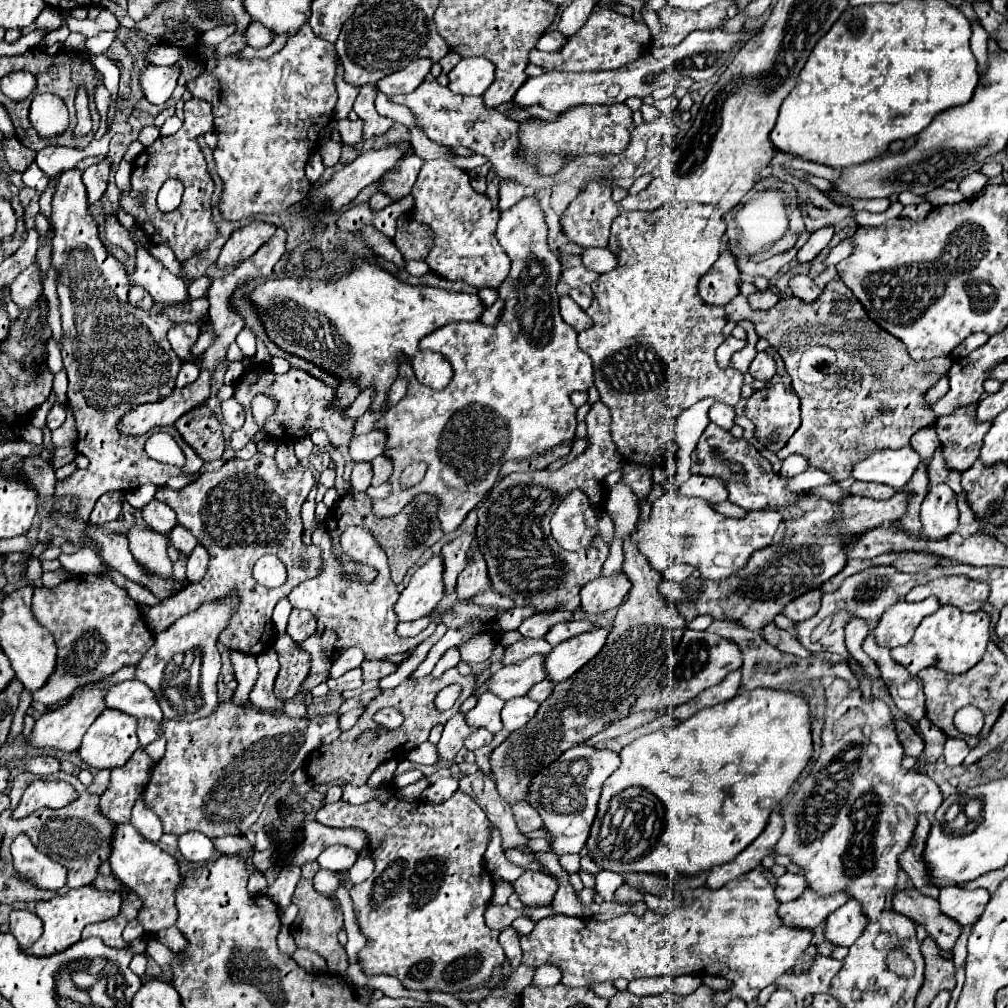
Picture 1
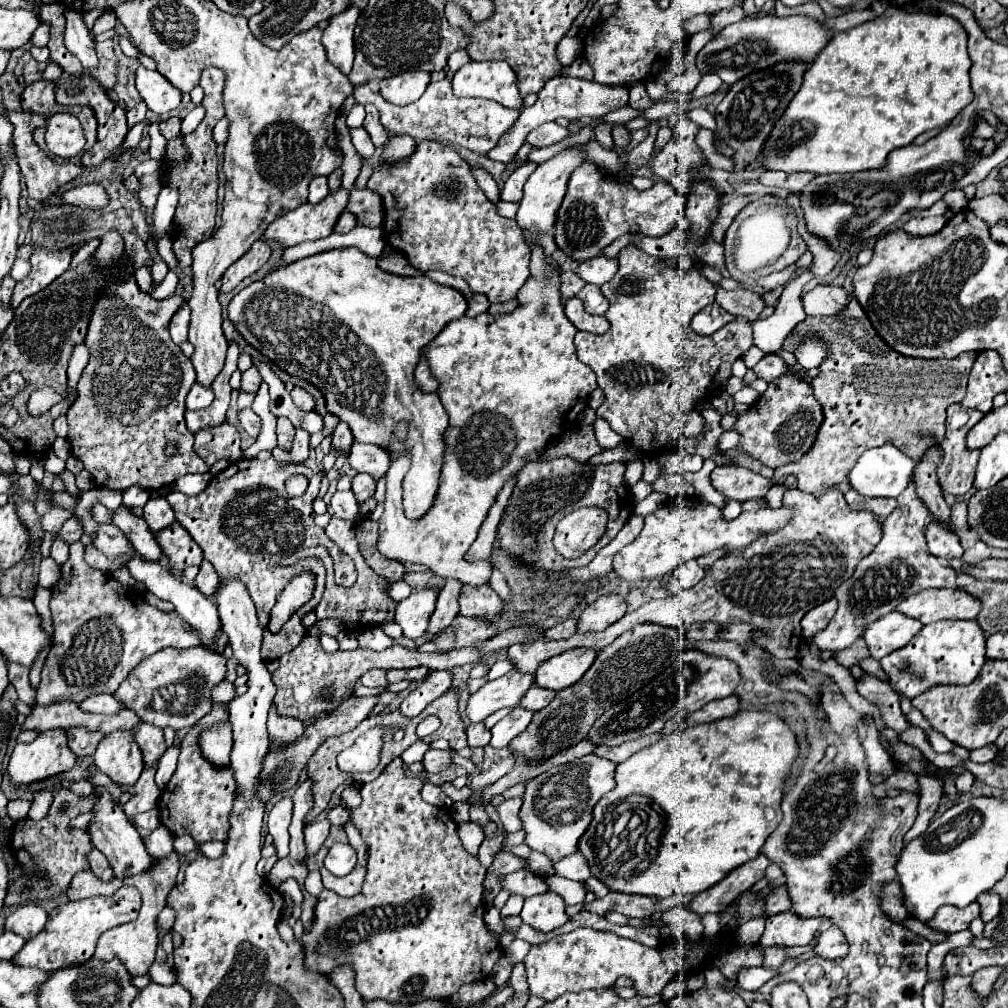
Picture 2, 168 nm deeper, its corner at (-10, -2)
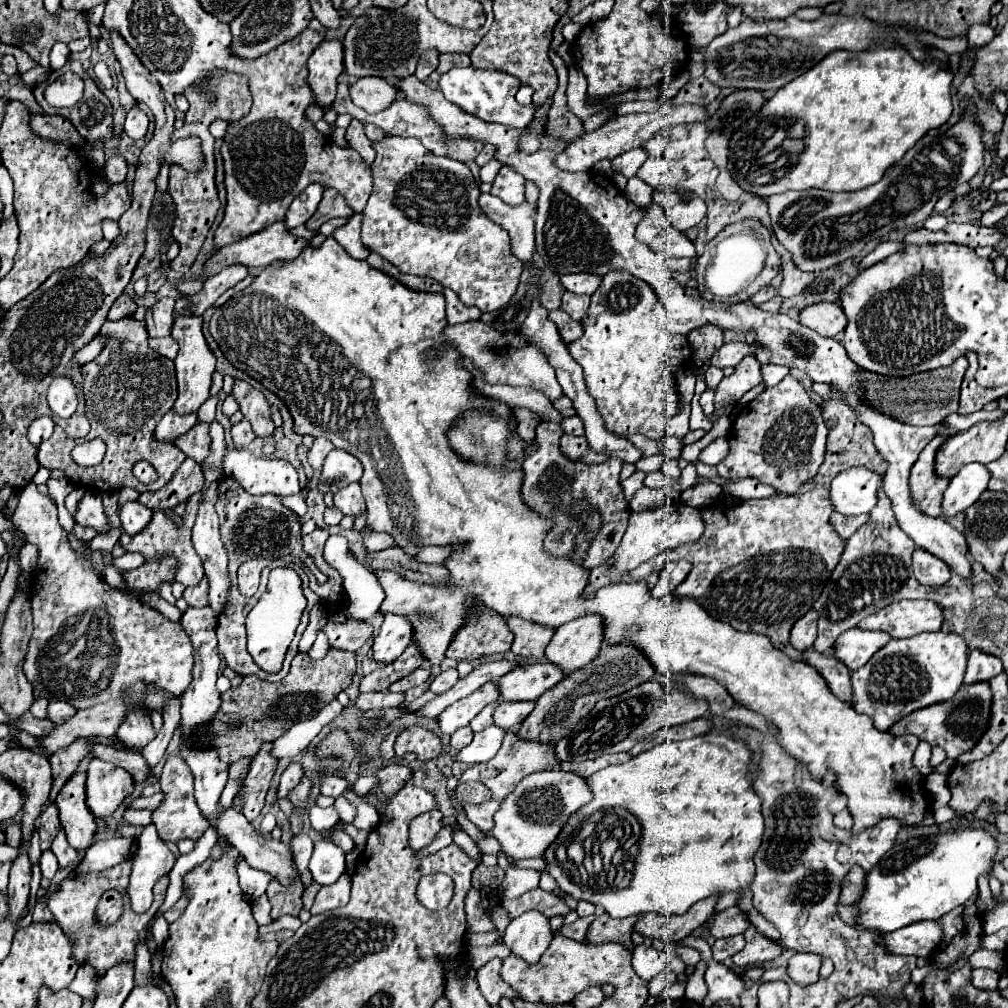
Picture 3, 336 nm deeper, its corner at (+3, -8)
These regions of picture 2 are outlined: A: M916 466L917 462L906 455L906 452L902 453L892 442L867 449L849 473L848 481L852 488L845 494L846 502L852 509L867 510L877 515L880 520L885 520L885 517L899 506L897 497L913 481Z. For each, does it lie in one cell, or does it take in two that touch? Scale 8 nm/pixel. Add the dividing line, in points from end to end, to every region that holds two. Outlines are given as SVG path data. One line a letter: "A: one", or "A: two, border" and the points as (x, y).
A: two, border (852, 488), (861, 495), (891, 496), (896, 498)

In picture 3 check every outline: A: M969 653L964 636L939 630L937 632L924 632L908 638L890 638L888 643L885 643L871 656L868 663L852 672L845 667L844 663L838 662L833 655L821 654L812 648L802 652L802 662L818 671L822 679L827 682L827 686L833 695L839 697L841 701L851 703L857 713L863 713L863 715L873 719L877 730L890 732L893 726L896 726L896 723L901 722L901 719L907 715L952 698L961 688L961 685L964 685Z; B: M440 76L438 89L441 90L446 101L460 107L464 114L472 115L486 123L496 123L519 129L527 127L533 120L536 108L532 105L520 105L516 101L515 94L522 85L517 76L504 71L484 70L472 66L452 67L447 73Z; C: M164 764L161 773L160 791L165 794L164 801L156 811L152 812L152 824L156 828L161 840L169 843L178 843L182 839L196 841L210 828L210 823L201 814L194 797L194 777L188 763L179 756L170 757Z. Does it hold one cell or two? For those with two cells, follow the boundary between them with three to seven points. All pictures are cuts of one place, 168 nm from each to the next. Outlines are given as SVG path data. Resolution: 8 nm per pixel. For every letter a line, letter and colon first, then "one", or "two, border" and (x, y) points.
A: two, border (851, 672), (849, 675), (850, 702)
B: one
C: one

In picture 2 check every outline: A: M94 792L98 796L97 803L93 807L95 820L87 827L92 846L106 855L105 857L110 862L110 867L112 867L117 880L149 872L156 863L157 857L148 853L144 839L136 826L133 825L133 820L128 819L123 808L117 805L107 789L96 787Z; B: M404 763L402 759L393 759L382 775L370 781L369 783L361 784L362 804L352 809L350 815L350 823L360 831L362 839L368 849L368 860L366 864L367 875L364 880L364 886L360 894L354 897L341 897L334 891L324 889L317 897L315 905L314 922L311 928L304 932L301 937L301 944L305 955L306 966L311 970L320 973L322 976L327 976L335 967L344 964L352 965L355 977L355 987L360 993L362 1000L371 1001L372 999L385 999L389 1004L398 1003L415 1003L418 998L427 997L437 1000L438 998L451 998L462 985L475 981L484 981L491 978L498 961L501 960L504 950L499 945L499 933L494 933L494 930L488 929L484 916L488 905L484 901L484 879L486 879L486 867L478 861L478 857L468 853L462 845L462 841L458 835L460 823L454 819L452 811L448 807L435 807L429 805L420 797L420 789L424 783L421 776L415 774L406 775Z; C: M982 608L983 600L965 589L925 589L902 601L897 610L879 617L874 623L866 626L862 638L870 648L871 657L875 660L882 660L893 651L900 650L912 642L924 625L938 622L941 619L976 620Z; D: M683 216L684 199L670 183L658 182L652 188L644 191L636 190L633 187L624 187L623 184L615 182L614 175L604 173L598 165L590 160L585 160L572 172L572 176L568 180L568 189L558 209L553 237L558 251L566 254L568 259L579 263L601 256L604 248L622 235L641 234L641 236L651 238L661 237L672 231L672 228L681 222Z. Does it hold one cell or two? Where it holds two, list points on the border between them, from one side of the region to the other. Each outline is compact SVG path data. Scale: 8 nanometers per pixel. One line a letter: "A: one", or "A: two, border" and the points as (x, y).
A: one
B: one
C: two, border (896, 610), (913, 616), (923, 625)
D: one

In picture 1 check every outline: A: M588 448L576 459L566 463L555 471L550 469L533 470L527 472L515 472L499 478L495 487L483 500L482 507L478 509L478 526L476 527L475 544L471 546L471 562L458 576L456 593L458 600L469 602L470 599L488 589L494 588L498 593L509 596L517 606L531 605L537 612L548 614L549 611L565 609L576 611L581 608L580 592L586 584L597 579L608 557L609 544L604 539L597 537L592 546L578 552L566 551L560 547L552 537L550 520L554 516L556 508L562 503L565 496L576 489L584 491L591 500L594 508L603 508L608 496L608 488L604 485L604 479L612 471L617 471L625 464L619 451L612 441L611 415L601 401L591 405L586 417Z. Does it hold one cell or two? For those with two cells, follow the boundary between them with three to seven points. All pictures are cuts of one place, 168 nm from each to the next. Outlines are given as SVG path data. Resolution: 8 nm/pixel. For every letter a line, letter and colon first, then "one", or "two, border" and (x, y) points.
A: two, border (475, 544), (485, 561), (487, 575), (492, 587)

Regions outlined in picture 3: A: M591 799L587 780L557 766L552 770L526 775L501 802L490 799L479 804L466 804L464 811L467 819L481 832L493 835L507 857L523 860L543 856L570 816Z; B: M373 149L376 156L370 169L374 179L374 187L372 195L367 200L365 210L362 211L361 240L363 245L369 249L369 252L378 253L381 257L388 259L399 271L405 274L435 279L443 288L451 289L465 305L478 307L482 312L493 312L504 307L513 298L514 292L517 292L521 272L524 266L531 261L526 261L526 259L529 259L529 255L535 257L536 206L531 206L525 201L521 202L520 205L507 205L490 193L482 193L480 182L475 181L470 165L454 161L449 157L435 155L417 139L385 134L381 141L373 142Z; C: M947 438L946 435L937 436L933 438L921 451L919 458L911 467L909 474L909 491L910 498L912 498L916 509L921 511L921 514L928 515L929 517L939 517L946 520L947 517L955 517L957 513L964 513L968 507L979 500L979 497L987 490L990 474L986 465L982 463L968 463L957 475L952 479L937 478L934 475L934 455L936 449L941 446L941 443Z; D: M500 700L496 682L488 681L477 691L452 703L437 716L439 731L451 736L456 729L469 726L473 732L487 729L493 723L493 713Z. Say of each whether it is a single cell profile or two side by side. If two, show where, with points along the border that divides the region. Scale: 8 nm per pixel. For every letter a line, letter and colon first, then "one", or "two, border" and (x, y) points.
A: two, border (500, 802), (492, 815), (493, 825), (490, 832)
B: two, border (482, 193), (477, 200), (481, 210), (508, 232), (511, 251), (524, 265)
C: two, border (950, 480), (941, 496), (939, 516)
D: two, border (497, 701), (489, 702), (468, 723), (469, 725)

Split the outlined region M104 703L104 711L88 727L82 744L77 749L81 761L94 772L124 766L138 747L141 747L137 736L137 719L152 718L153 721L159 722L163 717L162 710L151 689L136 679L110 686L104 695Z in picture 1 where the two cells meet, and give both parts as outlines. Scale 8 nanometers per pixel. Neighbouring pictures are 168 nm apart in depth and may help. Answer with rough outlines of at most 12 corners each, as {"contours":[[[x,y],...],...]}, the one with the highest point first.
{"contours":[[[136,679],[110,686],[106,709],[162,721],[149,687]],[[104,709],[77,749],[91,771],[124,766],[137,720]]]}

